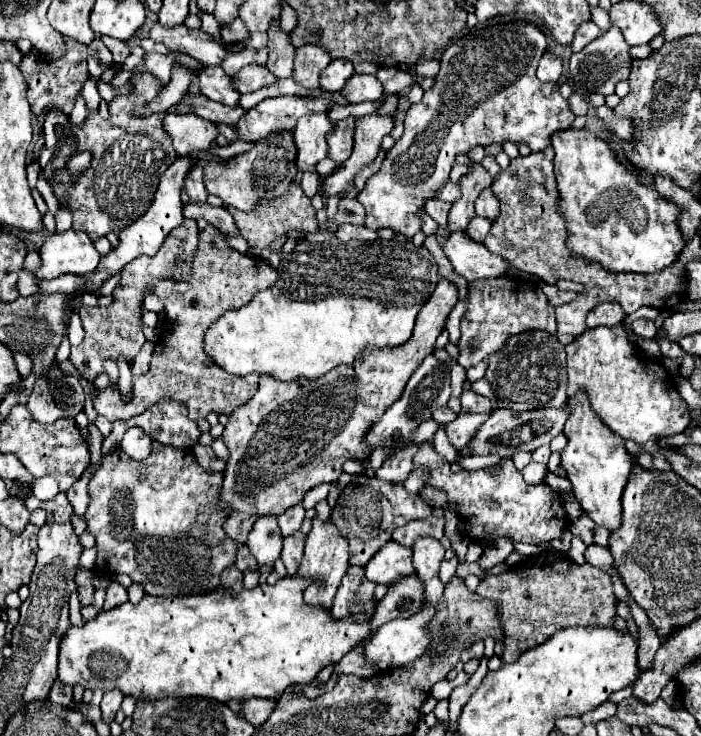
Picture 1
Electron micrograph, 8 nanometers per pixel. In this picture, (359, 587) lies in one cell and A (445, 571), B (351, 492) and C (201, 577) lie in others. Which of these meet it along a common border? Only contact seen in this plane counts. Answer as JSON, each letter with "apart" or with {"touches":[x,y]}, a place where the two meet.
{"A":"apart","B":{"touches":[358,566]},"C":"apart"}

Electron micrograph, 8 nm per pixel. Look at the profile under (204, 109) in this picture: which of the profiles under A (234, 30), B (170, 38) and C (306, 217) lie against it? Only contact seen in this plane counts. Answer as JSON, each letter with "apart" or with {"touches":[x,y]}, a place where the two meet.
{"A":"apart","B":"apart","C":"apart"}

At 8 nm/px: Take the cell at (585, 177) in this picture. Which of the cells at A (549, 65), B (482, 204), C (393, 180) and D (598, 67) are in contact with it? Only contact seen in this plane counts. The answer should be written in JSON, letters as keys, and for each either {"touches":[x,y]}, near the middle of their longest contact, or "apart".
{"A":"apart","B":"apart","C":{"touches":[557,132]},"D":"apart"}

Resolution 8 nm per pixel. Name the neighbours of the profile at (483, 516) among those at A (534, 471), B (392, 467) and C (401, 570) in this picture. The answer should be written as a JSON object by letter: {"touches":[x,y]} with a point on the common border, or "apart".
{"A":{"touches":[527,482]},"B":{"touches":[415,454]},"C":"apart"}

